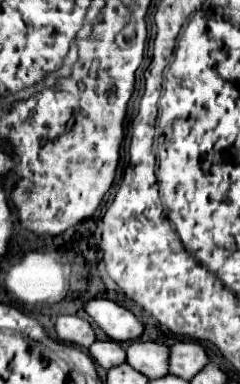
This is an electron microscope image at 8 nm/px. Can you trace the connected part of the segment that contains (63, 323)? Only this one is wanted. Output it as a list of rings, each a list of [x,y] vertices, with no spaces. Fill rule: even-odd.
[[[71,315],[59,317],[55,323],[55,331],[57,331],[59,341],[77,345],[83,349],[87,349],[95,341],[95,331],[91,329],[89,321],[81,319],[81,317],[71,317]]]

